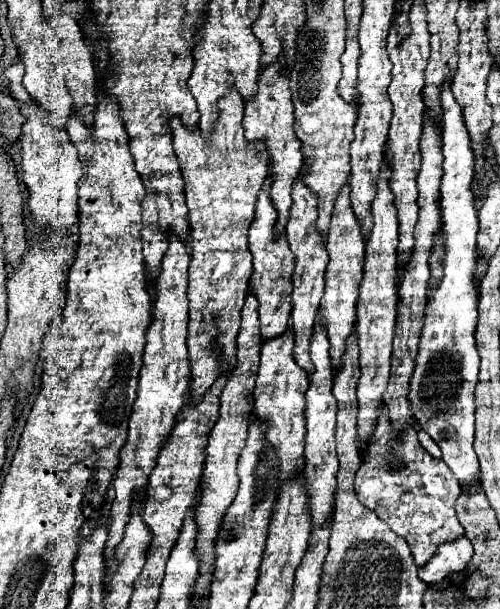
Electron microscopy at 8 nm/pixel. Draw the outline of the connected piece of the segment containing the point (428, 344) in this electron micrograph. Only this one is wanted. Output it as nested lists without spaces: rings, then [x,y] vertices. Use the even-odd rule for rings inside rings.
[[[449,83],[441,89],[443,105],[443,179],[441,179],[441,217],[443,217],[443,279],[437,289],[431,291],[425,305],[423,331],[419,341],[417,365],[411,377],[409,401],[419,427],[431,435],[431,439],[441,447],[443,461],[455,473],[461,485],[469,491],[477,491],[475,477],[479,473],[479,461],[473,451],[475,437],[475,401],[473,389],[477,385],[479,355],[475,345],[477,329],[477,287],[475,287],[475,255],[477,255],[477,209],[471,191],[473,181],[473,149],[469,145],[469,133],[463,123],[463,113],[455,101]]]

